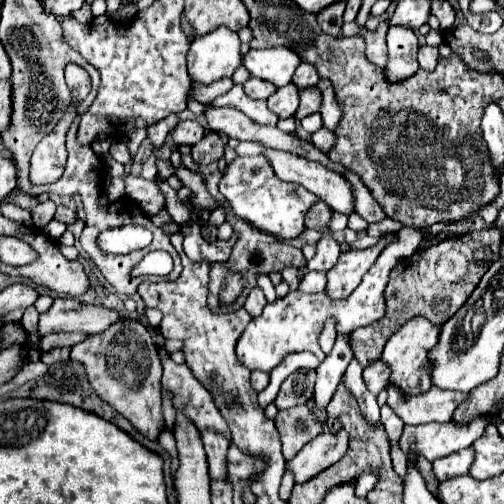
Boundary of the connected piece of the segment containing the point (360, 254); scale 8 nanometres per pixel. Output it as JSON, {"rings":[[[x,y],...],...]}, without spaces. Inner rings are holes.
{"rings":[[[386,234],[378,244],[366,250],[348,250],[342,252],[340,262],[328,272],[328,286],[326,294],[330,300],[344,300],[354,292],[354,288],[360,284],[362,276],[370,270],[374,260],[380,256],[380,252],[392,244],[398,238],[398,234]]]}

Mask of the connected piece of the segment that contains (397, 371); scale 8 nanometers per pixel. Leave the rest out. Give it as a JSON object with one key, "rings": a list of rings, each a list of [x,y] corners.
{"rings":[[[418,316],[408,320],[392,338],[386,342],[382,352],[382,362],[390,366],[390,380],[388,384],[396,384],[396,388],[402,392],[402,396],[418,396],[422,392],[428,392],[430,382],[430,364],[428,364],[428,350],[438,342],[438,326],[428,322],[426,318]]]}

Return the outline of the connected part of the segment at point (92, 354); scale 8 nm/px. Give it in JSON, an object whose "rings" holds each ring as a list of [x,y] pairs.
{"rings":[[[136,320],[112,324],[106,332],[88,336],[88,340],[72,346],[70,358],[84,364],[88,382],[102,402],[120,412],[148,440],[158,440],[160,432],[164,430],[160,394],[162,364],[158,360],[152,336],[144,326],[140,326]]]}

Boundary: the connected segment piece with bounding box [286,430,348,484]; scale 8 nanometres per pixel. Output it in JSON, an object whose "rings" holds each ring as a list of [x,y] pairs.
{"rings":[[[344,430],[332,434],[324,432],[312,442],[308,442],[296,456],[294,460],[286,462],[286,468],[294,474],[296,484],[302,484],[314,476],[318,476],[322,470],[328,466],[336,464],[344,452],[348,450],[348,436]]]}

